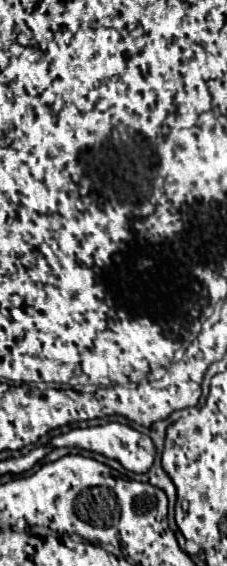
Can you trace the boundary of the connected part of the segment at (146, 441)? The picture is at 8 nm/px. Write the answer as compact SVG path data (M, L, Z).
M110 422L94 428L78 428L78 448L118 460L130 472L148 472L154 462L154 442L134 428Z

